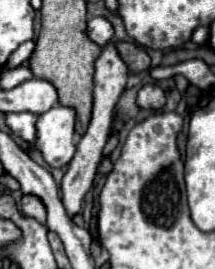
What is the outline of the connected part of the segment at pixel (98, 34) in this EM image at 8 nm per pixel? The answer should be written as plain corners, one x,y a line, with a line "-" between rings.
92,17
88,21
88,37
100,47
104,47
114,39
114,27
106,17

